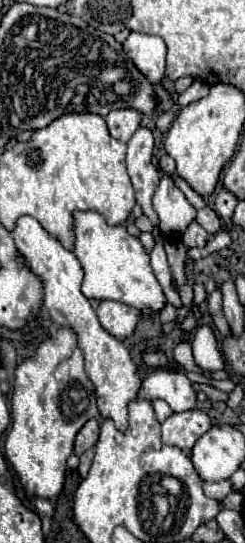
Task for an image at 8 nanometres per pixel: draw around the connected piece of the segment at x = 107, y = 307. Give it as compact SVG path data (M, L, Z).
M101 300L99 308L97 308L97 318L99 318L101 326L119 340L133 334L139 316L141 316L141 312L137 308L115 302L115 300Z

